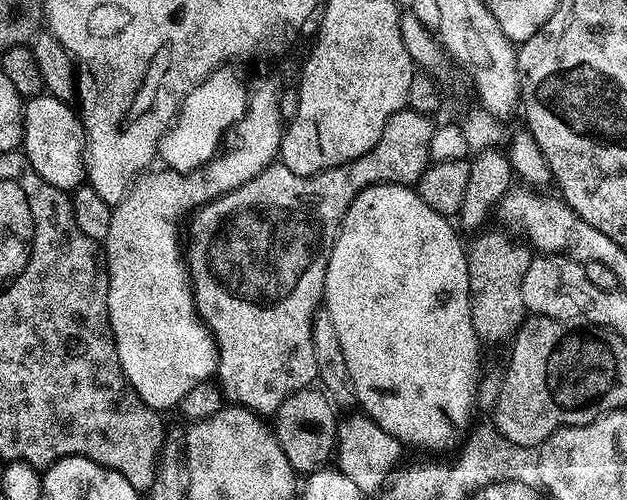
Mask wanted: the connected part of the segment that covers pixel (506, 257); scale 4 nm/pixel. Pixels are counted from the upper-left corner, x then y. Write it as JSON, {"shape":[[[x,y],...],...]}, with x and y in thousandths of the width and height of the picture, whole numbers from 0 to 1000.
{"shape":[[[774,458],[759,472],[761,478],[745,494],[748,514],[748,608],[751,610],[751,650],[758,650],[762,678],[802,678],[823,670],[831,640],[839,636],[841,624],[834,606],[836,550],[850,526],[853,502],[842,484],[829,486],[817,478],[805,462],[780,462]]]}

